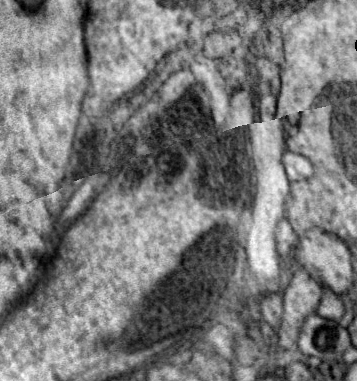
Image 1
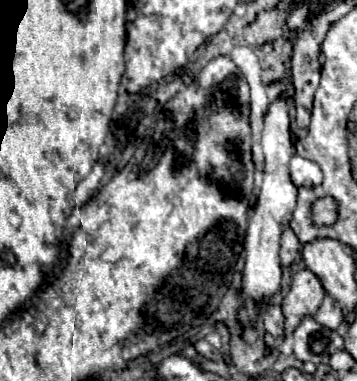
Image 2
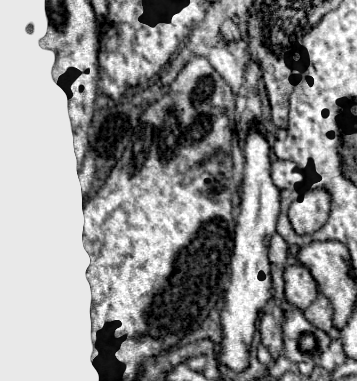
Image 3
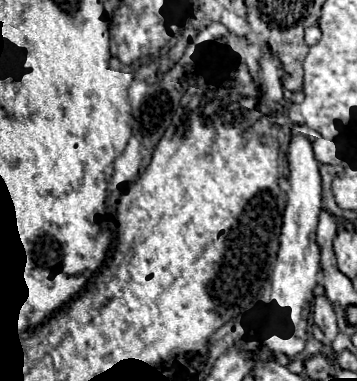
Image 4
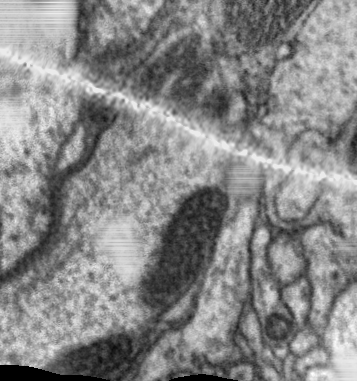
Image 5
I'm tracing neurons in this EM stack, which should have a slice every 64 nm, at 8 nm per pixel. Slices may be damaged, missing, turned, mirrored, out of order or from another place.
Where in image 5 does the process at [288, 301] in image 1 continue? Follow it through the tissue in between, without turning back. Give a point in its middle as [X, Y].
[289, 260]

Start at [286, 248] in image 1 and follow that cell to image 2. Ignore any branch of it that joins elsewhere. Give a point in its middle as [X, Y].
[290, 247]

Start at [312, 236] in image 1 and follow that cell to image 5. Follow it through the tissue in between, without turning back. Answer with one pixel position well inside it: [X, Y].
[334, 264]

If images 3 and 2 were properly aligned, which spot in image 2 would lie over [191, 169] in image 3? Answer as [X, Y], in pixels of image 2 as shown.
[211, 162]

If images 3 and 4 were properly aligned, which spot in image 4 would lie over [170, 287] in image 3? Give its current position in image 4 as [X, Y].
[218, 267]

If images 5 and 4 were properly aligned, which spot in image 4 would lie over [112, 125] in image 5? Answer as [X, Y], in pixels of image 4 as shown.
[165, 135]

